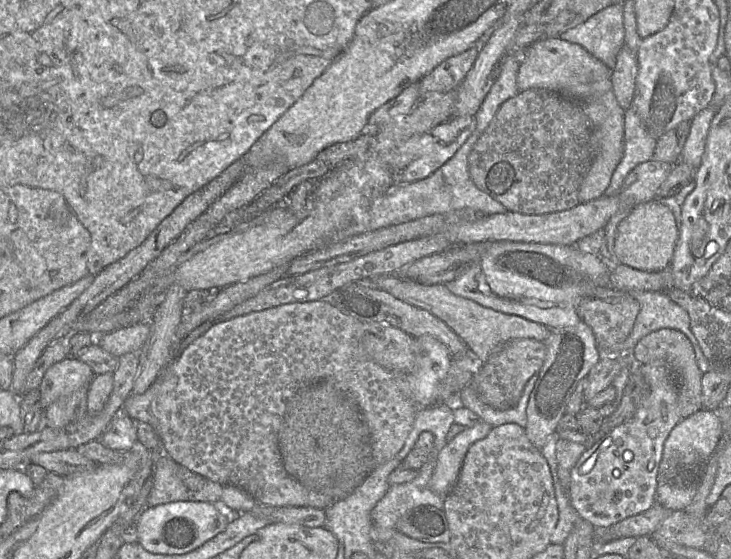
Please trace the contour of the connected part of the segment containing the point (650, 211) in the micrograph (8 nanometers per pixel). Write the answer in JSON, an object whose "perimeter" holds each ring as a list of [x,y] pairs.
{"perimeter":[[[654,199],[633,207],[618,224],[614,252],[622,265],[659,272],[669,267],[677,240],[678,227],[673,213],[659,199]]]}

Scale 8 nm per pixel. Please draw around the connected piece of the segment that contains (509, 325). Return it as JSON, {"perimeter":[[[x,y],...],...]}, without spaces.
{"perimeter":[[[395,274],[381,275],[371,280],[376,288],[408,305],[425,310],[443,321],[462,339],[479,364],[485,362],[490,355],[511,340],[530,338],[545,342],[551,334],[551,329],[544,324],[484,307],[472,300],[453,294],[444,284],[420,284]]]}

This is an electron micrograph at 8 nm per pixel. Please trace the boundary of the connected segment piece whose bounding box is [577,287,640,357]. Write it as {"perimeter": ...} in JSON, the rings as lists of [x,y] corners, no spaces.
{"perimeter":[[[611,287],[598,288],[593,297],[582,299],[577,308],[581,320],[593,331],[601,357],[602,351],[623,342],[629,336],[639,311],[639,303],[631,294]]]}

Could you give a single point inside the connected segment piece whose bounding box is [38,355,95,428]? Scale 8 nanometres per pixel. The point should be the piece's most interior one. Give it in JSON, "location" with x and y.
{"location":[62,378]}

